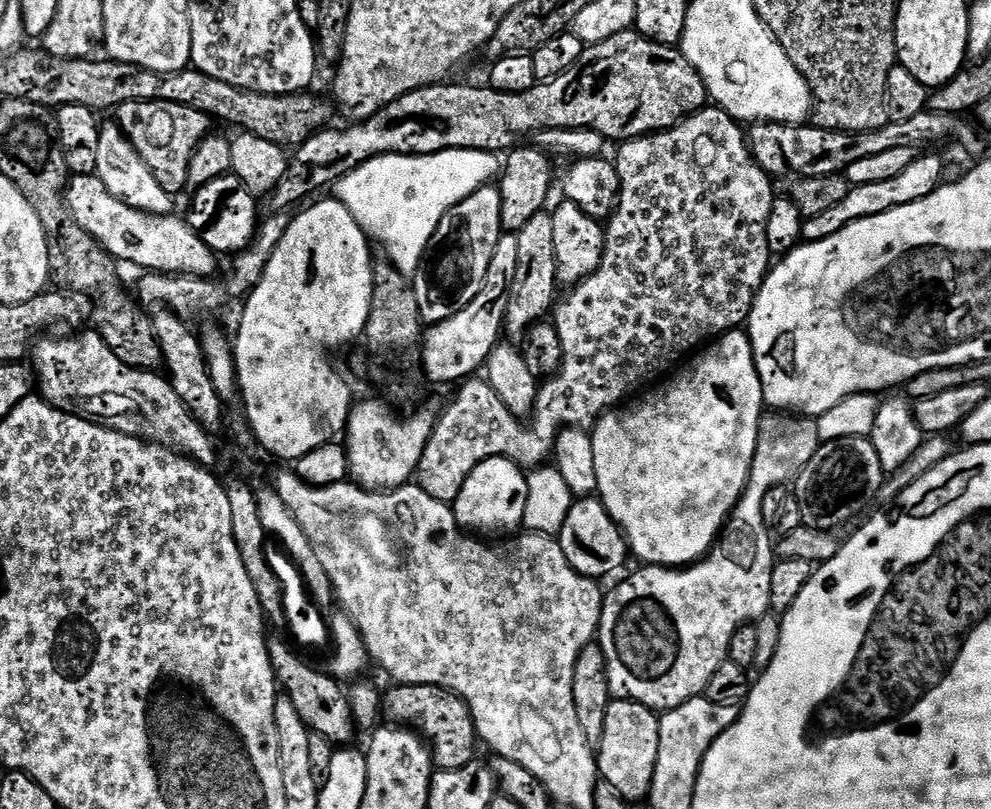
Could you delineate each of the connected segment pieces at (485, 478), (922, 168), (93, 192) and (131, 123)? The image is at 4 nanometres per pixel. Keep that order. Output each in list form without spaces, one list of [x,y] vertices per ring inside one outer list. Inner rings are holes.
[[[507,456],[490,458],[474,466],[470,478],[466,478],[454,505],[456,522],[469,533],[483,534],[488,538],[495,537],[492,536],[495,532],[515,533],[517,531],[515,528],[519,529],[524,523],[527,497],[528,477],[525,469]]]
[[[928,156],[925,160],[924,157],[918,158],[910,166],[906,166],[906,170],[902,170],[902,174],[898,174],[898,178],[890,178],[890,182],[874,182],[873,184],[858,184],[849,187],[846,198],[842,198],[842,202],[838,202],[838,206],[830,206],[830,210],[824,211],[823,214],[805,219],[802,226],[802,237],[805,241],[830,238],[834,234],[838,234],[838,230],[842,230],[850,222],[877,216],[886,210],[906,206],[910,202],[918,202],[940,187],[942,183],[940,175],[943,172],[943,162],[936,156]]]
[[[95,174],[73,175],[69,179],[65,191],[65,200],[68,203],[68,209],[71,210],[72,217],[78,222],[78,226],[81,226],[82,230],[86,230],[87,233],[91,234],[109,256],[121,263],[123,261],[130,262],[144,268],[142,270],[165,272],[168,275],[210,278],[216,274],[214,272],[216,270],[216,260],[218,260],[217,255],[183,217],[178,218],[173,213],[154,215],[151,212],[140,211],[131,207],[128,203],[114,198],[110,190],[107,190],[102,180]]]
[[[135,100],[134,102],[126,102],[121,108],[115,109],[114,120],[120,125],[120,129],[128,135],[142,160],[150,166],[150,170],[154,174],[154,178],[158,178],[158,186],[162,186],[162,190],[166,190],[170,194],[177,194],[176,192],[189,187],[188,167],[190,166],[190,158],[197,146],[204,141],[205,135],[209,133],[209,116],[198,110],[190,110],[190,106],[178,106],[174,102],[166,102],[165,100],[155,100],[154,102]]]

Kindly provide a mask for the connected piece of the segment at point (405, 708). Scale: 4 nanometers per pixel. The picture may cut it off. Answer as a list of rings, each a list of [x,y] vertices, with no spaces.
[[[398,684],[392,687],[396,688],[383,693],[383,719],[389,725],[403,726],[419,733],[430,745],[432,759],[439,771],[458,770],[477,759],[478,737],[474,718],[461,696],[433,684]]]

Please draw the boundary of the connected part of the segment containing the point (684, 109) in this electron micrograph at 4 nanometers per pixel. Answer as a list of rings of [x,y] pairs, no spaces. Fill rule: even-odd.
[[[629,30],[622,34],[614,34],[614,38],[606,38],[606,42],[598,42],[597,44],[585,47],[584,53],[578,58],[578,62],[574,62],[574,66],[570,66],[570,70],[566,70],[562,74],[558,74],[558,78],[547,82],[538,82],[530,90],[522,90],[521,92],[500,92],[491,86],[483,86],[484,88],[475,88],[472,84],[452,84],[453,82],[441,82],[439,84],[428,84],[424,88],[414,90],[410,94],[406,94],[402,98],[398,98],[394,102],[390,102],[382,110],[378,110],[378,114],[374,114],[369,120],[361,120],[359,122],[349,123],[348,128],[332,128],[325,127],[318,131],[306,141],[305,144],[299,145],[291,153],[288,161],[288,169],[284,175],[284,181],[277,186],[274,193],[275,199],[285,200],[288,204],[296,204],[299,200],[307,198],[311,192],[316,192],[319,188],[335,185],[336,181],[347,172],[353,172],[360,164],[364,164],[367,160],[373,160],[375,156],[425,156],[426,154],[434,154],[435,152],[445,152],[446,150],[454,150],[461,148],[462,150],[478,150],[479,152],[499,153],[499,148],[503,150],[511,150],[517,147],[518,140],[516,136],[528,136],[540,132],[543,128],[590,128],[593,132],[602,133],[609,141],[623,142],[632,140],[635,136],[646,136],[653,132],[665,132],[667,128],[672,128],[679,124],[680,121],[688,119],[689,116],[696,115],[701,108],[709,103],[710,97],[706,86],[702,82],[702,78],[698,74],[698,70],[694,70],[694,66],[690,66],[690,62],[684,57],[684,53],[679,47],[670,44],[659,44],[653,40],[647,40],[645,36],[640,35],[635,30]]]

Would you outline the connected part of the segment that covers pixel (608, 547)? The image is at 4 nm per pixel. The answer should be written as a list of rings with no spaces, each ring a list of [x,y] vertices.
[[[580,498],[575,501],[566,514],[566,522],[558,533],[562,546],[562,554],[566,554],[566,562],[578,574],[601,578],[616,572],[624,564],[624,559],[629,559],[630,549],[620,527],[610,518],[603,502],[599,498]]]

